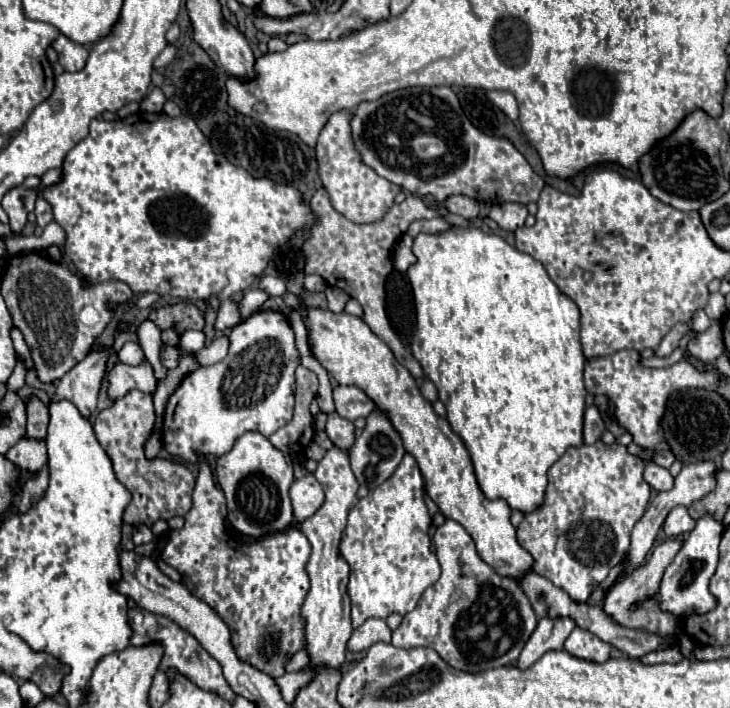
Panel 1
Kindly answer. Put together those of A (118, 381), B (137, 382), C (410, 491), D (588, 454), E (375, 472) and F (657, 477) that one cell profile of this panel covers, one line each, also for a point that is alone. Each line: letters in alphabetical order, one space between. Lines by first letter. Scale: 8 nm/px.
A B
C
D
E
F

